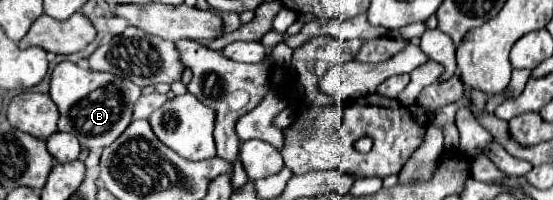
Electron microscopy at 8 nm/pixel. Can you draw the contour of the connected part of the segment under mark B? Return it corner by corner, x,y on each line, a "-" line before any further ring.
60,61
52,73
50,97
60,111
58,131
72,133
86,149
104,149
116,141
132,123
132,109
142,95
142,87
112,73
82,69
72,61

